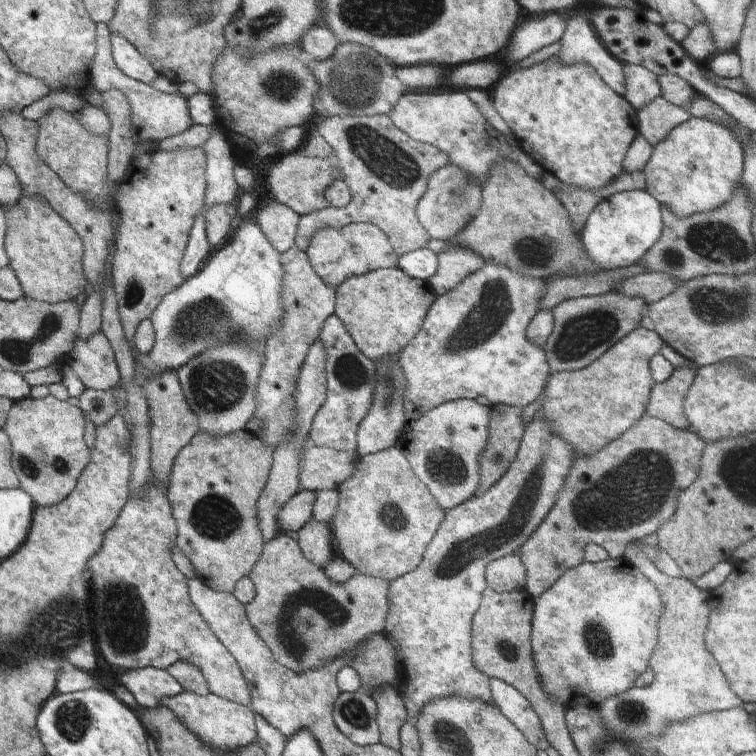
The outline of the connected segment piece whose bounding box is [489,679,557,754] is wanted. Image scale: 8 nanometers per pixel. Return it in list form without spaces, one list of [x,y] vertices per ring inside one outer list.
[[[491,679],[491,697],[495,705],[522,734],[531,742],[538,751],[544,750],[556,754],[557,750],[552,748],[545,740],[545,734],[538,718],[532,710],[532,705],[513,686],[498,679]]]

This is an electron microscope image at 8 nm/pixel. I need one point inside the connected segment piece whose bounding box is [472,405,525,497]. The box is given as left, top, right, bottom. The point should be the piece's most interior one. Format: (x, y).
(506, 429)

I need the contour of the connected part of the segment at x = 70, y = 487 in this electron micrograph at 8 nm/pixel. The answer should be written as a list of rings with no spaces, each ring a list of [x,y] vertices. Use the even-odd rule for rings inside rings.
[[[48,395],[43,399],[28,397],[13,401],[4,429],[9,436],[12,447],[12,466],[22,487],[37,505],[51,507],[62,502],[76,488],[79,476],[90,462],[91,452],[84,441],[85,416],[68,401],[58,400]]]

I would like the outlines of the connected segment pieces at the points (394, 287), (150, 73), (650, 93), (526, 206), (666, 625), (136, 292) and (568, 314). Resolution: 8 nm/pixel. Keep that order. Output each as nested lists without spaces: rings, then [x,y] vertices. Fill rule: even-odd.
[[[401,268],[376,269],[372,272],[349,278],[341,282],[336,289],[334,315],[344,325],[346,332],[352,337],[356,346],[376,364],[385,357],[398,354],[420,332],[424,317],[433,305],[437,295],[428,280],[409,277]]]
[[[110,33],[112,58],[117,67],[130,78],[151,85],[159,76],[157,70],[134,48],[127,38],[118,33]]]
[[[623,65],[626,92],[622,95],[636,110],[661,96],[658,77],[646,67]]]
[[[504,157],[489,166],[487,181],[481,186],[481,197],[481,209],[464,230],[445,241],[431,238],[427,248],[437,255],[457,247],[468,249],[476,253],[485,264],[509,268],[526,279],[548,281],[558,276],[589,277],[604,271],[588,256],[580,234],[575,234],[569,212],[564,205],[538,179],[532,178],[512,159]]]
[[[637,542],[628,543],[623,556],[657,586],[663,611],[658,623],[656,648],[649,660],[654,682],[647,687],[634,686],[600,704],[596,710],[607,729],[615,737],[635,745],[640,739],[660,736],[671,722],[684,722],[692,715],[740,707],[743,701],[728,684],[705,641],[713,609],[708,600],[711,594],[694,586],[684,576],[673,578],[659,571]]]
[[[201,147],[142,153],[130,159],[125,176],[117,186],[112,208],[119,213],[120,222],[111,262],[111,285],[115,292],[123,331],[136,360],[139,352],[134,348],[134,337],[138,325],[151,318],[165,294],[172,292],[185,281],[181,274],[181,260],[195,218],[205,208],[206,163],[206,155]]]
[[[608,291],[562,301],[555,306],[552,334],[544,346],[549,366],[549,376],[562,371],[579,371],[600,358],[613,344],[636,330],[639,326],[640,308],[647,304],[643,298],[627,297]]]

